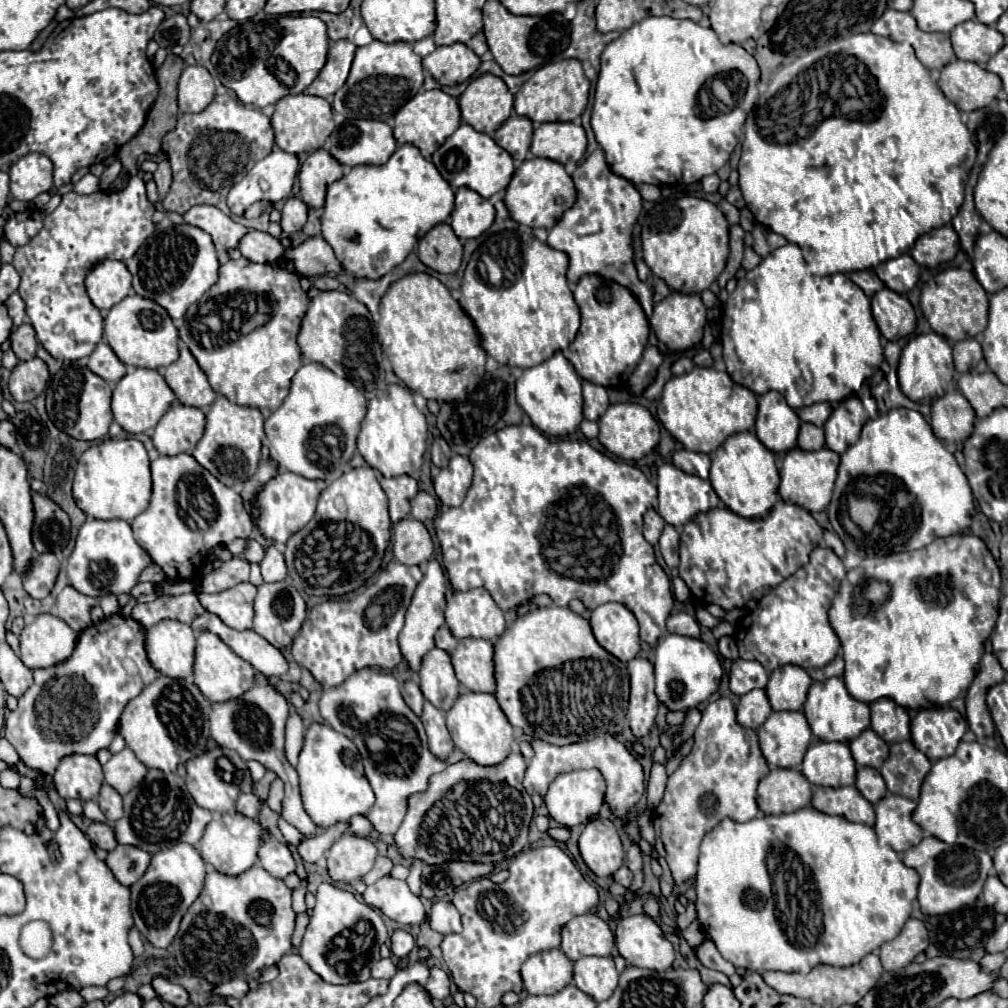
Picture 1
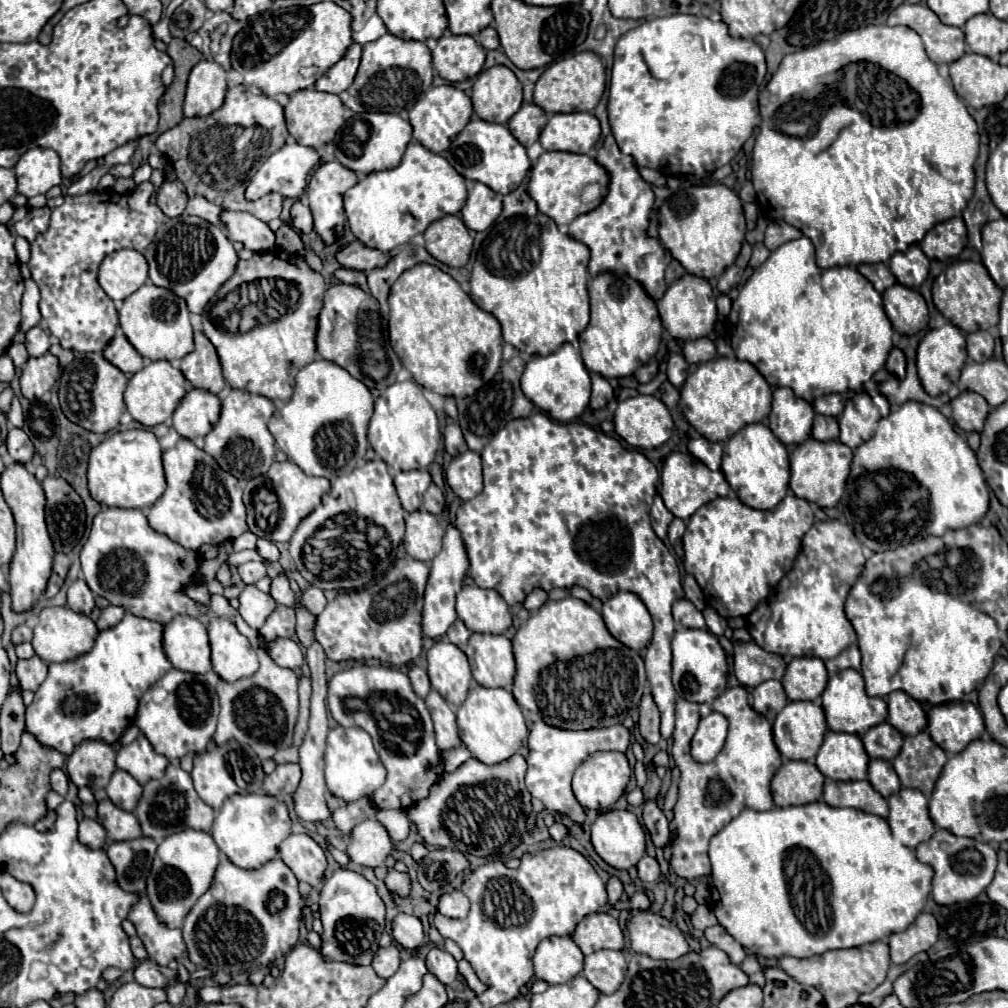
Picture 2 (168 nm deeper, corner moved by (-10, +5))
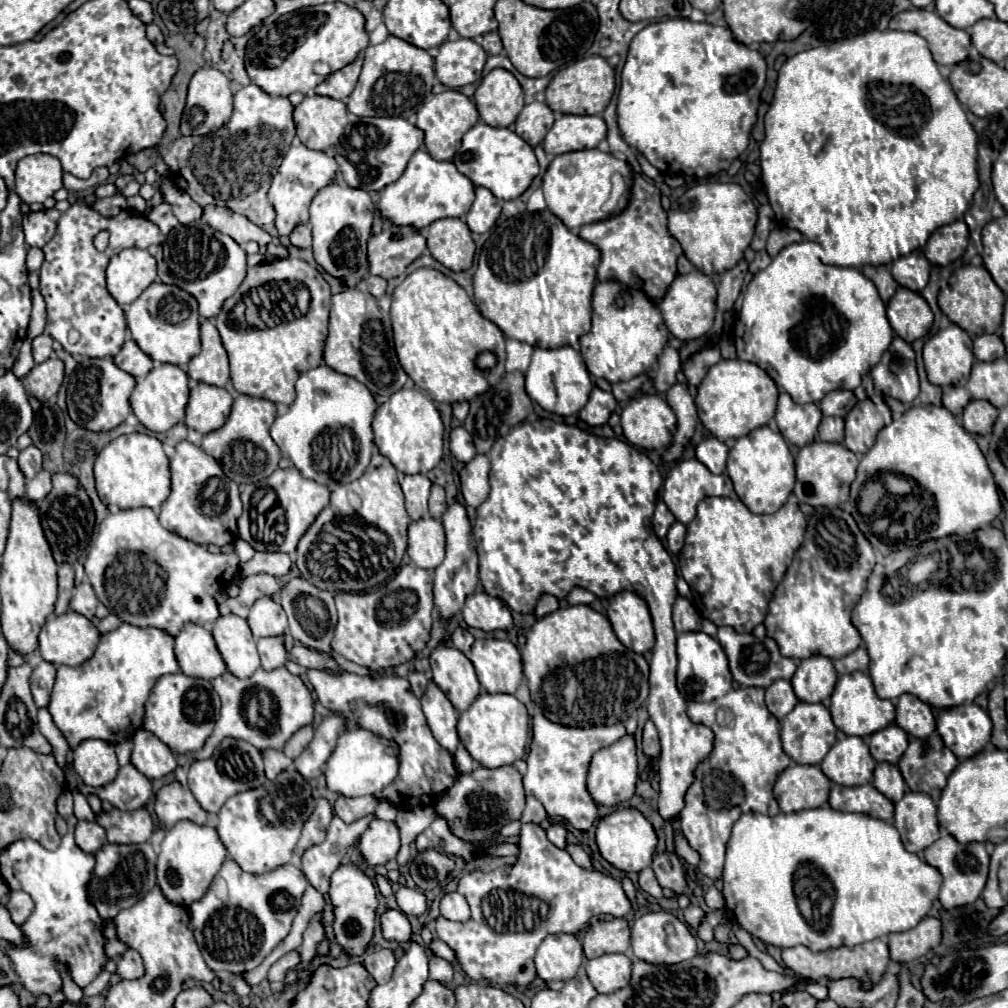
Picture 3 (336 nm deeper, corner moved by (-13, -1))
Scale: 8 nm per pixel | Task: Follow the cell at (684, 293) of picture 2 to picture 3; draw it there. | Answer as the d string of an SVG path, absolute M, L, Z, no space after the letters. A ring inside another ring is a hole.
M692 270L690 274L676 276L672 286L668 288L668 294L658 304L660 314L668 326L668 330L682 342L698 340L706 336L714 324L716 316L716 286L710 276L702 274L700 270Z

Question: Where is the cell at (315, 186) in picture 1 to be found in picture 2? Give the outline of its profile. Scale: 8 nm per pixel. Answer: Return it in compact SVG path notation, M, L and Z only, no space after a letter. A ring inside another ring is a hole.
M327 162L327 164L321 164L315 170L315 174L313 174L313 178L307 186L309 210L313 214L313 228L327 246L331 246L335 240L339 240L345 234L347 216L345 216L345 210L343 210L343 194L349 188L353 188L353 184L357 184L357 182L359 182L359 178L353 170L341 166L339 162Z

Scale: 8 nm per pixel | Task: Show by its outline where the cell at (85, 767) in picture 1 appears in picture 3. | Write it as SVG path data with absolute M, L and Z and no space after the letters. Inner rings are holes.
M84 740L72 754L72 768L86 786L110 784L118 774L114 746L104 740Z

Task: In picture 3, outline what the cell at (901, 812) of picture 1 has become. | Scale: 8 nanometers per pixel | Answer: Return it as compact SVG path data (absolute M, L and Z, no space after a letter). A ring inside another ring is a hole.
M906 792L904 798L896 802L894 826L902 836L904 848L920 854L940 838L934 800L924 792Z

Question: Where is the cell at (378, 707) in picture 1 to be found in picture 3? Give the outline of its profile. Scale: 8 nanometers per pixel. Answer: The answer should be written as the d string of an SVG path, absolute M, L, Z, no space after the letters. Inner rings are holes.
M308 670L308 678L318 694L318 700L340 714L346 728L364 728L398 746L398 776L382 792L380 800L388 800L398 808L404 806L432 806L448 786L456 780L454 758L432 736L426 716L420 708L420 700L412 694L410 682L396 674L392 676L358 676L358 674L326 674L320 670Z

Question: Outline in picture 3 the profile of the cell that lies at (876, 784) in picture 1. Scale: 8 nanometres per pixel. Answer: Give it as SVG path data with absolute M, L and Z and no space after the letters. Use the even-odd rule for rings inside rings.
M888 762L876 764L874 782L872 784L874 784L876 790L880 790L892 802L900 802L900 798L906 792L906 782L904 782L898 766L888 764Z

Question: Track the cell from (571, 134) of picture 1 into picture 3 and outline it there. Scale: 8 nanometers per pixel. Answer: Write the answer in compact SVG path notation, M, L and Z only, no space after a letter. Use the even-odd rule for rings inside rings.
M562 114L546 134L542 146L550 156L596 148L606 138L606 122L602 116Z

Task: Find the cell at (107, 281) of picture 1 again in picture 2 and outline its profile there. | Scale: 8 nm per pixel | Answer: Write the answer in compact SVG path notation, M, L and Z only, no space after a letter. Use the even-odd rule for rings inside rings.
M115 250L99 268L99 284L115 302L131 296L147 280L149 264L137 250Z

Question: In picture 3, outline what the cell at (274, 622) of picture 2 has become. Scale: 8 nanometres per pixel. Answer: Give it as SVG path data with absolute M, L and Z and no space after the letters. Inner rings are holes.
M284 636L258 638L258 654L260 654L264 670L274 670L276 666L284 666L286 664Z

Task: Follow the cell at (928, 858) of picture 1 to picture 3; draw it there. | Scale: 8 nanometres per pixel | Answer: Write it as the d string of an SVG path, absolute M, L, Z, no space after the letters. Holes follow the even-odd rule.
M944 834L942 838L938 838L932 846L924 850L924 860L930 866L938 868L944 878L942 888L940 888L940 904L944 908L950 910L950 908L972 904L982 894L986 880L988 880L988 864L990 864L990 856L982 842L960 844L950 834Z

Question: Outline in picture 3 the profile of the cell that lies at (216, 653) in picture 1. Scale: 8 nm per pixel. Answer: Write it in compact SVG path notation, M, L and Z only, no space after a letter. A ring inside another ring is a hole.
M234 614L220 616L214 622L212 636L232 676L250 678L260 668L256 642L244 618Z

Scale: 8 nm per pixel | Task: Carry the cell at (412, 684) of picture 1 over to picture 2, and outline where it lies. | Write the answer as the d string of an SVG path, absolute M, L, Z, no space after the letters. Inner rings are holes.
M411 666L411 670L409 670L409 680L411 680L411 686L413 686L413 690L415 690L417 696L425 698L425 696L429 694L431 682L429 682L429 676L427 676L427 672L425 672L423 668Z

